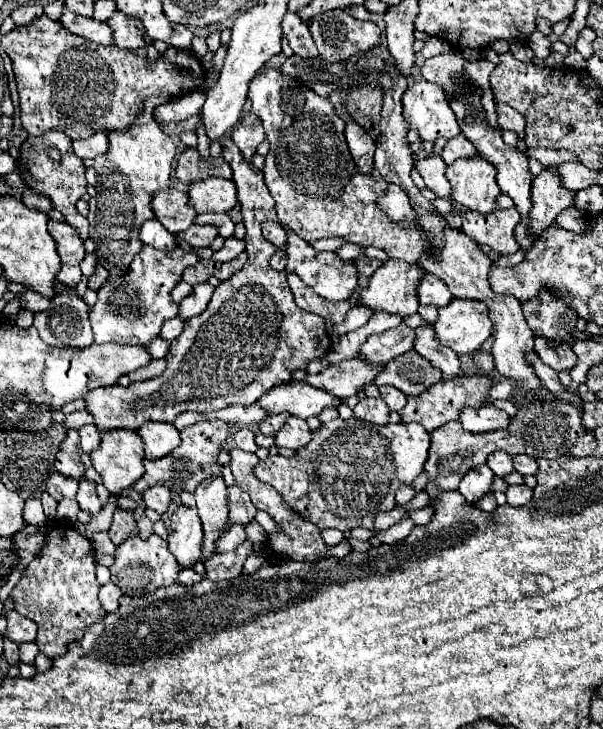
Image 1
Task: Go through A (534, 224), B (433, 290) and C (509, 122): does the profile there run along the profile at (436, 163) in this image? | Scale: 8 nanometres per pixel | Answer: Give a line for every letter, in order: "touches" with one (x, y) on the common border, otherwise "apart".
A: apart
B: apart
C: apart

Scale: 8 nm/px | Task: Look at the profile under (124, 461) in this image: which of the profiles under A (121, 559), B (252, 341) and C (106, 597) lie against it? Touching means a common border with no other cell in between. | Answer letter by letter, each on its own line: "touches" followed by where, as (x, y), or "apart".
A: apart
B: touches (119, 429)
C: apart

